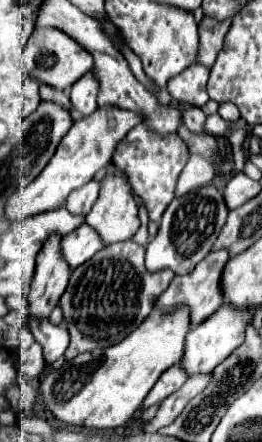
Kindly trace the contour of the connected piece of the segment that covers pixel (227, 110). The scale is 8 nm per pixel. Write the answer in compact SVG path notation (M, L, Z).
M221 102L217 114L219 114L225 122L229 122L229 124L235 124L235 122L239 120L239 110L237 110L235 104L231 104L231 102Z

